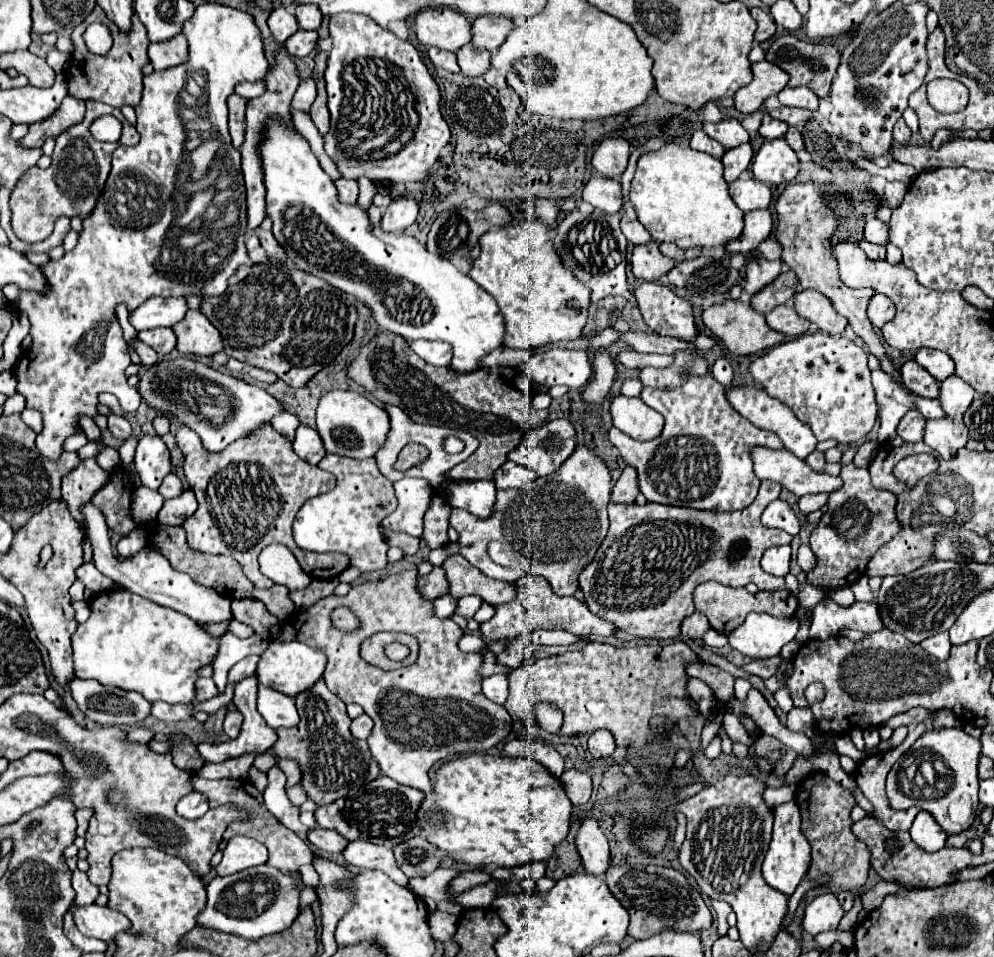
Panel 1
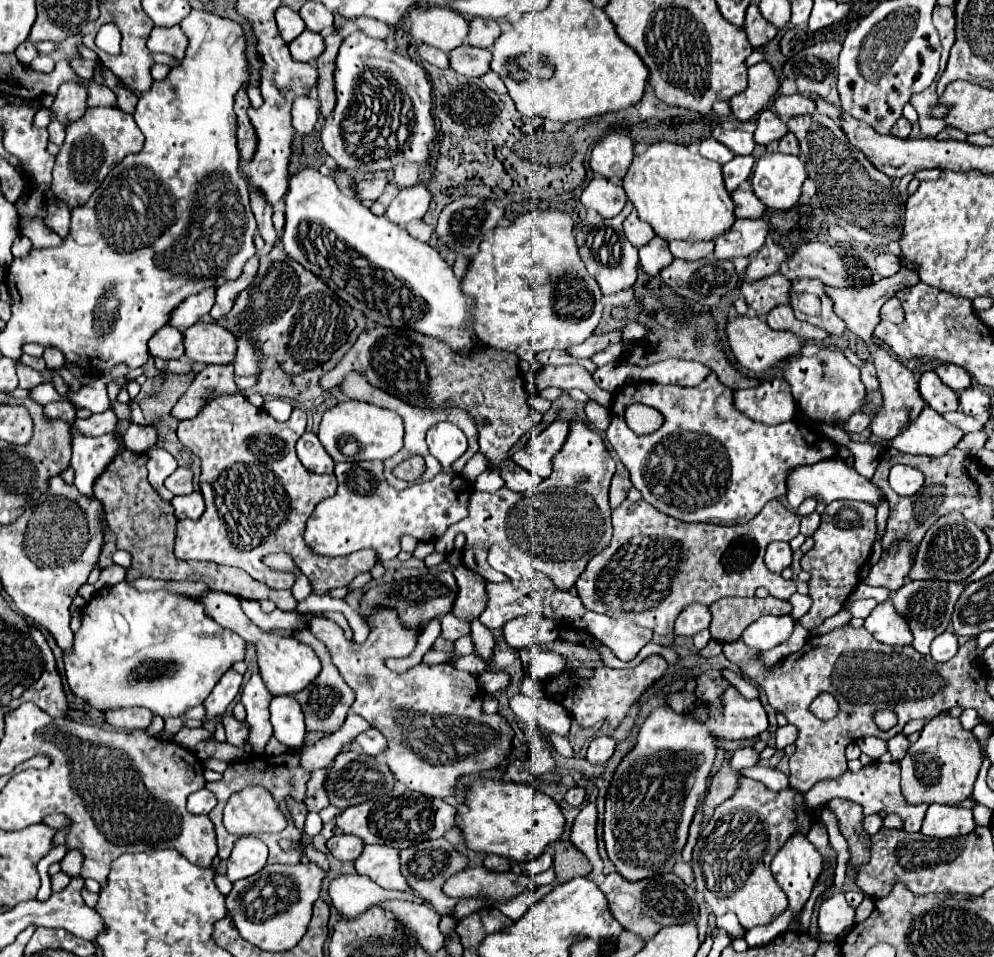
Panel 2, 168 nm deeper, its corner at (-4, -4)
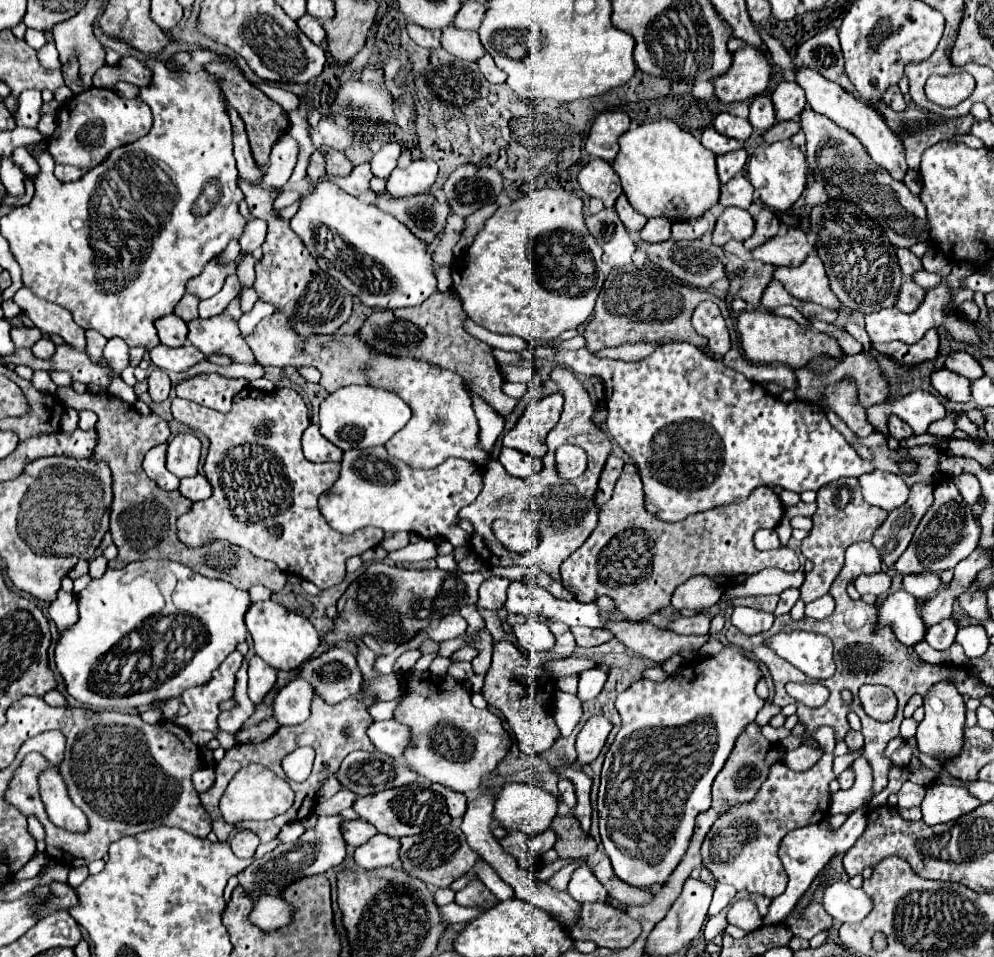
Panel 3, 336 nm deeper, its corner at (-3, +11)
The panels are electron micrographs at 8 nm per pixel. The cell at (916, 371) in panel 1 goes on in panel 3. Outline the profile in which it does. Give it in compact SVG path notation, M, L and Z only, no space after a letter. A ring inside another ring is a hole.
M941 368L941 370L935 370L931 374L931 384L933 388L943 396L943 398L949 398L949 400L955 400L955 402L969 402L969 380L947 370L947 368Z

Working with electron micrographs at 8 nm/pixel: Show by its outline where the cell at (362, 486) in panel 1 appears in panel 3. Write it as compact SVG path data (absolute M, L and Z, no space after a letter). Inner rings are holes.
M383 446L373 448L353 448L343 452L341 460L341 474L339 480L333 484L329 492L319 498L319 510L329 526L333 526L341 534L353 534L365 526L381 528L385 534L395 534L399 530L415 532L421 538L447 538L453 546L465 546L467 534L455 524L457 512L475 502L481 492L481 466L461 460L461 458L447 458L443 464L431 470L413 470L405 462L387 454Z

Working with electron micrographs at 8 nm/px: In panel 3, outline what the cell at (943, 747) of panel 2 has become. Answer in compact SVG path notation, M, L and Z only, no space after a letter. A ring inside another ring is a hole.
M937 682L925 696L925 718L917 726L915 742L917 750L929 754L941 764L949 764L953 758L961 754L963 748L963 728L965 728L965 702L951 682Z

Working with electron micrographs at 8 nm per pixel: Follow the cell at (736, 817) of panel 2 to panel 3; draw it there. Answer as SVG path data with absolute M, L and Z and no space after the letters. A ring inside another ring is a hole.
M844 741L836 745L833 754L823 754L821 760L805 772L793 772L783 762L773 764L765 784L761 784L757 796L749 804L733 804L733 808L725 810L719 820L715 820L701 844L701 856L717 882L731 884L737 892L747 890L765 898L777 898L785 892L787 874L777 856L779 842L787 832L821 822L827 816L829 782L835 780L833 759L849 753Z

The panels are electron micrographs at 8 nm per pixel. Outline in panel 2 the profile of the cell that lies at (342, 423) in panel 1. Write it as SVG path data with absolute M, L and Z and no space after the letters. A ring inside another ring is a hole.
M342 401L328 409L320 421L318 431L318 439L334 461L384 461L402 449L402 437L404 425L396 411L362 401Z

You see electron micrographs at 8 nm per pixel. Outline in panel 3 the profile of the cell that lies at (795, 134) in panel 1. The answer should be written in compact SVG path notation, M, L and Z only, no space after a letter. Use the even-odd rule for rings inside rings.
M787 120L787 122L777 122L773 128L769 128L767 132L763 132L763 140L765 142L777 142L777 140L785 140L791 138L793 134L799 132L799 124L795 120Z

